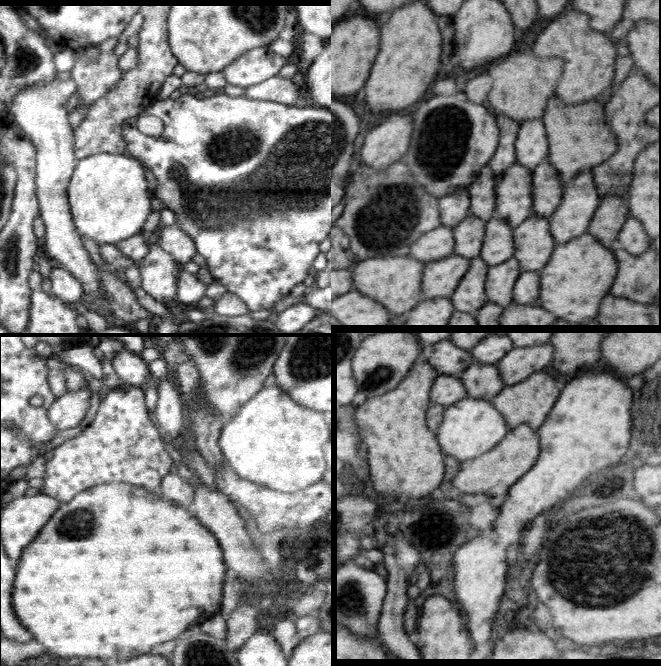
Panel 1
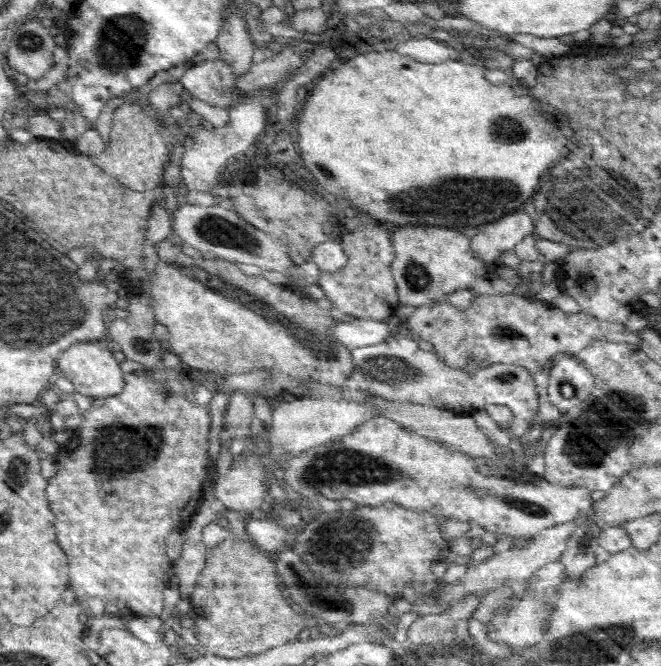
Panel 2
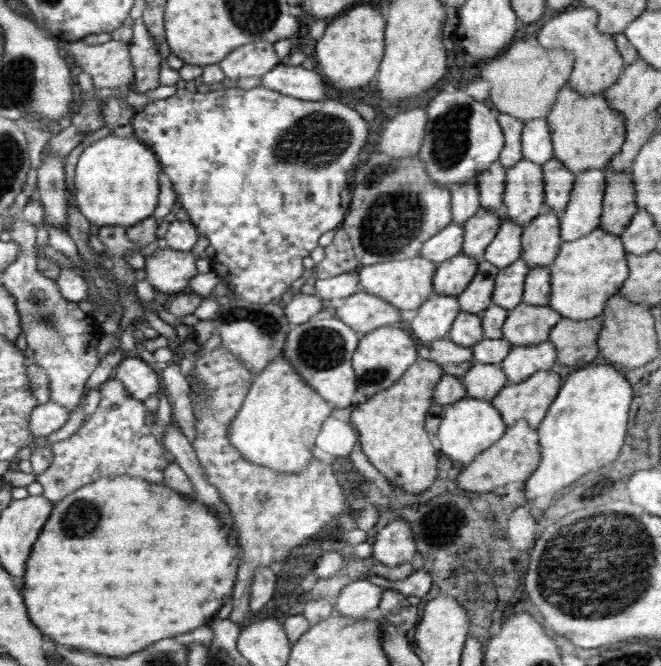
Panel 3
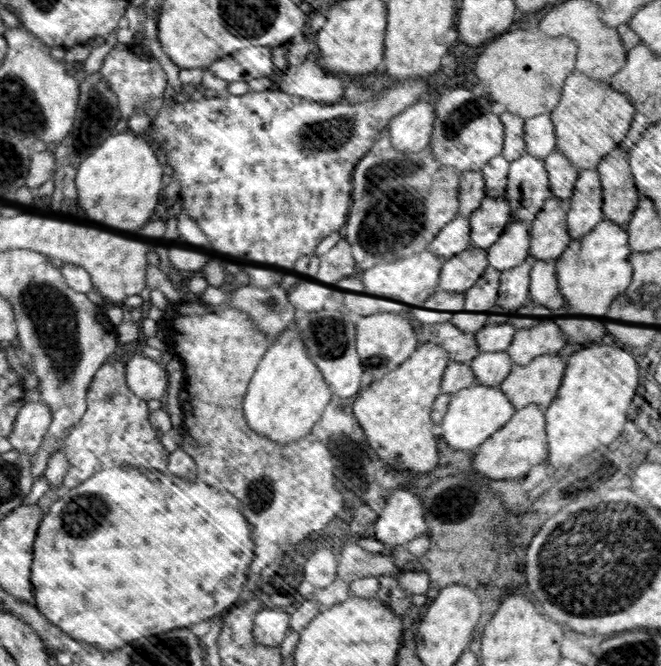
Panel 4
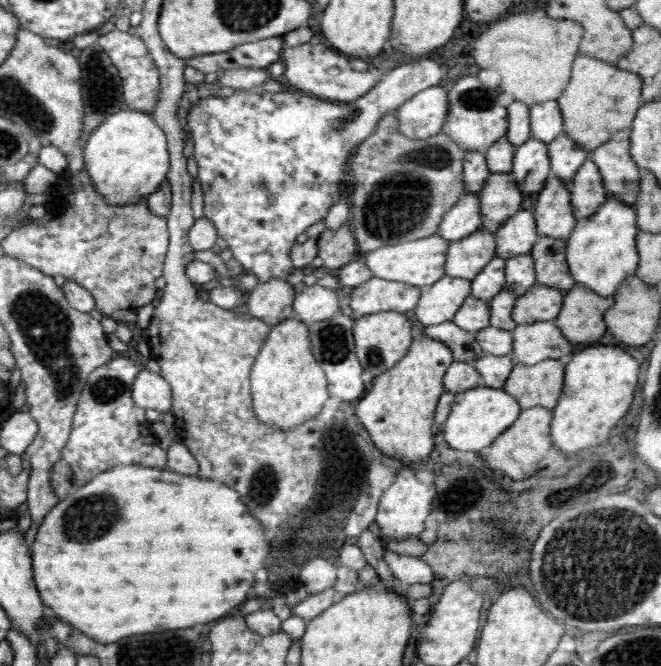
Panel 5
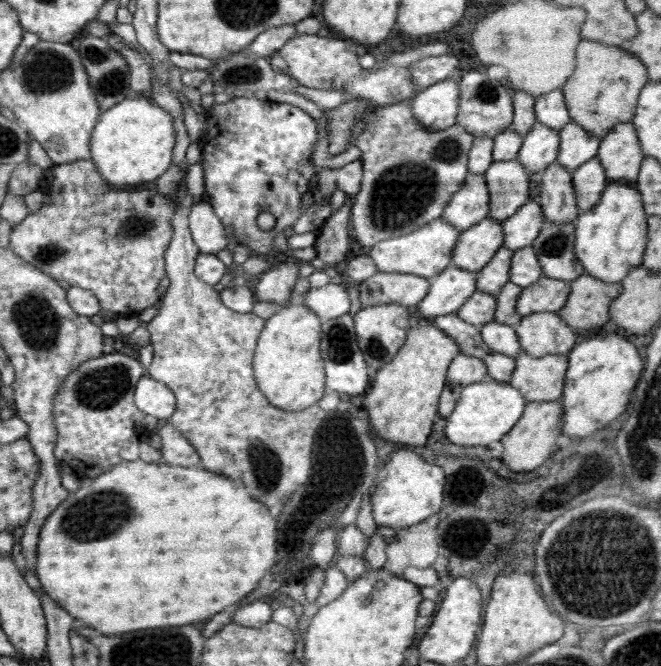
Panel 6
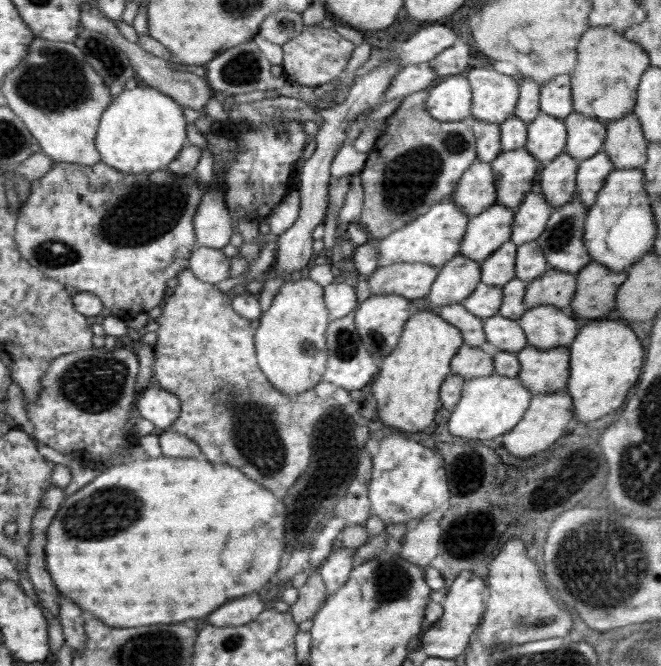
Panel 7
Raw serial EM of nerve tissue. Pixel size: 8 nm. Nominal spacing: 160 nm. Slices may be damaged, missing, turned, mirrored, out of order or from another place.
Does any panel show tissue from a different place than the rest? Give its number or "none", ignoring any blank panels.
2

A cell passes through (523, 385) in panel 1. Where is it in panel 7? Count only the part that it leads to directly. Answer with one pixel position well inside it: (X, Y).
(545, 372)

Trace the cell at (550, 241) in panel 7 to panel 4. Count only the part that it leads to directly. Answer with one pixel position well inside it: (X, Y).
(543, 285)

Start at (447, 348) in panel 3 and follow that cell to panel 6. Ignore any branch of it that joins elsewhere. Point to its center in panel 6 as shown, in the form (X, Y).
(469, 339)

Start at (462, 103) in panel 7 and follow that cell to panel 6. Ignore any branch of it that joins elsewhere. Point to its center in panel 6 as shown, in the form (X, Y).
(438, 108)

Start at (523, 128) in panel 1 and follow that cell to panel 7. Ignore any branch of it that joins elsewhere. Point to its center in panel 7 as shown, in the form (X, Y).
(556, 97)

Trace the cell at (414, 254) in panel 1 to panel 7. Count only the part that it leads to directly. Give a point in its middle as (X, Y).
(477, 191)

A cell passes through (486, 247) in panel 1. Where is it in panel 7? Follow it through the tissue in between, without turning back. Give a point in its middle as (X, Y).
(533, 215)

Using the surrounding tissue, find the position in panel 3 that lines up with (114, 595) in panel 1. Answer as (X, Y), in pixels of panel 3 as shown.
(114, 592)

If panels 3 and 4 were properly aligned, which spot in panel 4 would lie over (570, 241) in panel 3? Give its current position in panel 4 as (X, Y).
(569, 249)

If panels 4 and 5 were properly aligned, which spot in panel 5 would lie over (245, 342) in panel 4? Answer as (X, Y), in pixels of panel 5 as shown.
(243, 352)

